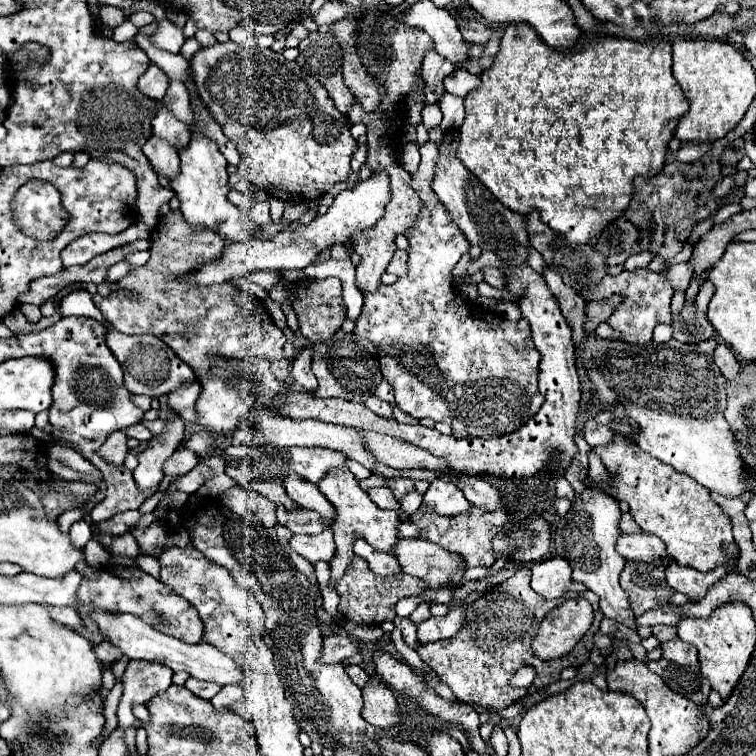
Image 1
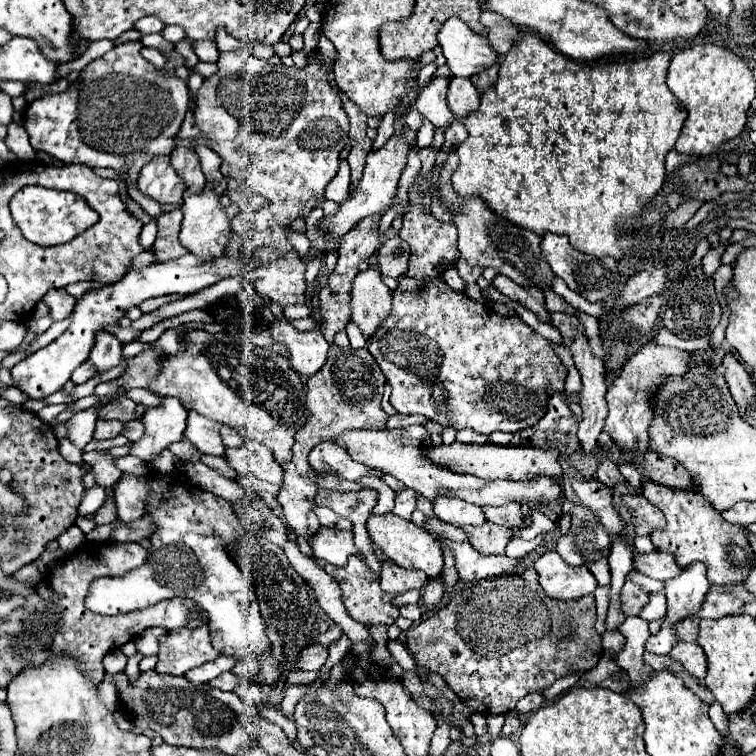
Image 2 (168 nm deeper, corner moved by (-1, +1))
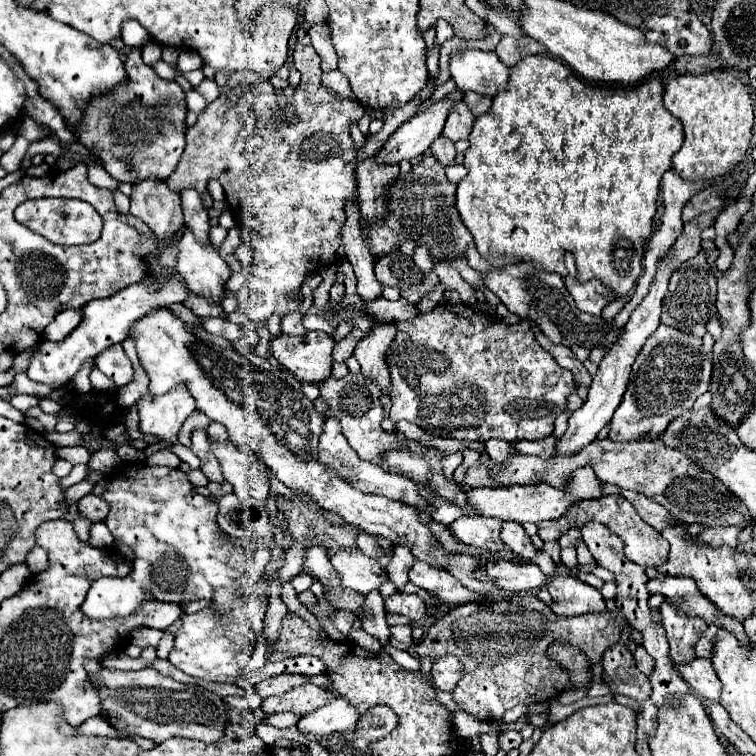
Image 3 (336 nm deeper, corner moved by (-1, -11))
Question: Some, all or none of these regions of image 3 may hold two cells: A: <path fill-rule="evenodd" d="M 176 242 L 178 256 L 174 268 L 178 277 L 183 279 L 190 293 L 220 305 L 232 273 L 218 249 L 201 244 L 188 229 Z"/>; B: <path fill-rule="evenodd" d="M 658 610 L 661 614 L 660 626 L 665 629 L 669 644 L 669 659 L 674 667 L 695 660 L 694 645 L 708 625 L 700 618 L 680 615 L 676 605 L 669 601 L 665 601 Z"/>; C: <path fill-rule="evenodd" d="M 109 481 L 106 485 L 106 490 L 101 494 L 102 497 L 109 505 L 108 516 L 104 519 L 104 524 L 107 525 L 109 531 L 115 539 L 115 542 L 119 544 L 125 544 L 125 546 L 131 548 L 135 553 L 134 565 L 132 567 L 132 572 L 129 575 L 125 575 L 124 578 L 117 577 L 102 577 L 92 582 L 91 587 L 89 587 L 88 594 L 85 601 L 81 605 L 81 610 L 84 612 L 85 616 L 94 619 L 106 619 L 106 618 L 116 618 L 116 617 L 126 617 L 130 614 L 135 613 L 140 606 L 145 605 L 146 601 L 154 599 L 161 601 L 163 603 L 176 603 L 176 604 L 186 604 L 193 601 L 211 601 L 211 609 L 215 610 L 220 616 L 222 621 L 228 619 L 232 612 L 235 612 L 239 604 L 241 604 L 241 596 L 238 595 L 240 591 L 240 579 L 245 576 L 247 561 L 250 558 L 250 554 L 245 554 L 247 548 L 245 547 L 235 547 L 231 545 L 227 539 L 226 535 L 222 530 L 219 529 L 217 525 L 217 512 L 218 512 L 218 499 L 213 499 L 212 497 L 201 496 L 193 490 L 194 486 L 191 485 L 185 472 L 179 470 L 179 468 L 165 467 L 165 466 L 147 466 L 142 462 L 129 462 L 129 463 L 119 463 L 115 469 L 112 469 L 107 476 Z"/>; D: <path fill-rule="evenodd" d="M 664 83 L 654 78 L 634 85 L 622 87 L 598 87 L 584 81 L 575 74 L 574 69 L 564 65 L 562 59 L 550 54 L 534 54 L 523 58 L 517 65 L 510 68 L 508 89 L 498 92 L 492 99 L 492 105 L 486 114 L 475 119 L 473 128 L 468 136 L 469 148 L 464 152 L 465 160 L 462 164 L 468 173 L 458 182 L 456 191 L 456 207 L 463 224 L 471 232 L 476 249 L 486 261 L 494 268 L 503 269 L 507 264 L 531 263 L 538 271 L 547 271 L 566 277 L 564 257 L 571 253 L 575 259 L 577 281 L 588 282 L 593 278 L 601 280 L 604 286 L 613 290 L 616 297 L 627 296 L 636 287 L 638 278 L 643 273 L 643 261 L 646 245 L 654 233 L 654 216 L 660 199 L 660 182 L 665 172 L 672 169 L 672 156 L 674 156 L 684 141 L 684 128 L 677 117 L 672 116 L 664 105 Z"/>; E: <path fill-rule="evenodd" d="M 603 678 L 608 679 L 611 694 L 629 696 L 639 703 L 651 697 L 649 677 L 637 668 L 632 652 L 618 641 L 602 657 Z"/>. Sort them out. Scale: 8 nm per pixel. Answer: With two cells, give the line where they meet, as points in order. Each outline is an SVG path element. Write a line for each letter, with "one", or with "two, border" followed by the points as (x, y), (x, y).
A: one
B: one
C: one
D: one
E: one

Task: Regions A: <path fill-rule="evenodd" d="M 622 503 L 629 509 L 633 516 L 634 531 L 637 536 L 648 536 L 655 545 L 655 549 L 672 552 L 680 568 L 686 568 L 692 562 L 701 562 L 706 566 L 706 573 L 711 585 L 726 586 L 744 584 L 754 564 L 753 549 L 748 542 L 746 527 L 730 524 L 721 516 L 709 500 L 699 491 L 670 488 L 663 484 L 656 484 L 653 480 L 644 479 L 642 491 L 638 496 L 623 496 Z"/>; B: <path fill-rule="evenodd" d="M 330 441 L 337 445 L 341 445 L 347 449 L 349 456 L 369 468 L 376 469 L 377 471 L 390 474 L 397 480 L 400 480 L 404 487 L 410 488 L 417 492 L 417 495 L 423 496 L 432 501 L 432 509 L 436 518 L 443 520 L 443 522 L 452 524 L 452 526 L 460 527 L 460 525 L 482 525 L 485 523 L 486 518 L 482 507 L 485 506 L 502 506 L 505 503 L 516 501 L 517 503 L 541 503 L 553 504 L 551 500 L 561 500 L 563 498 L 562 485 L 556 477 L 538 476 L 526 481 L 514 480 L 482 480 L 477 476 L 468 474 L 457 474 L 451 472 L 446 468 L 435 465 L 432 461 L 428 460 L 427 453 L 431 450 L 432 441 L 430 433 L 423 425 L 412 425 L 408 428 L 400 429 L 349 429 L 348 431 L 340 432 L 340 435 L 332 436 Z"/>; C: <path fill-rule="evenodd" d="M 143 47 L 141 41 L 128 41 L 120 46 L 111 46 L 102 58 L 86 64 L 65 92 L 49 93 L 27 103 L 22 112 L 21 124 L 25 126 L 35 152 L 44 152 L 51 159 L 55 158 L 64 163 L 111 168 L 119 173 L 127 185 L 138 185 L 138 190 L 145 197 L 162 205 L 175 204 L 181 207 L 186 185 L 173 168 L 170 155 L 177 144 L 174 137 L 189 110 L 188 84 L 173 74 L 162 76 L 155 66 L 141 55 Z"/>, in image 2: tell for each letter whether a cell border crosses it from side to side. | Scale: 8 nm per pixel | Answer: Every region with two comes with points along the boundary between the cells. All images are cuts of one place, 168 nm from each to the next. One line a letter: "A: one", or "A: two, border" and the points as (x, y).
A: two, border (640, 494), (656, 507), (665, 521), (659, 530), (653, 530), (650, 535)
B: two, border (432, 501), (438, 495), (449, 494), (481, 507)
C: two, border (169, 156), (163, 154), (155, 155), (138, 173), (138, 184)

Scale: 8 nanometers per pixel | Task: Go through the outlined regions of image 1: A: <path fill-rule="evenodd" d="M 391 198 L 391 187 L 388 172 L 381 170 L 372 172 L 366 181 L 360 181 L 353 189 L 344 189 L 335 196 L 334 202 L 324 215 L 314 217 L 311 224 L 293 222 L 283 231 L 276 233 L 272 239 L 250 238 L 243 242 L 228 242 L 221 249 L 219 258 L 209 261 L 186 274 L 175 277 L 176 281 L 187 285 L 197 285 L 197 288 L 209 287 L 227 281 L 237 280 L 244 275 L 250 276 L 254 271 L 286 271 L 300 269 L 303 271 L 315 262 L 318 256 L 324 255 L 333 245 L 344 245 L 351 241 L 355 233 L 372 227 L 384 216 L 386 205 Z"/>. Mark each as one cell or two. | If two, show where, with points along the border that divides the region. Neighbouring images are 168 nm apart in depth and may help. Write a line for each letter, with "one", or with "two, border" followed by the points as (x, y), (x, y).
A: one

